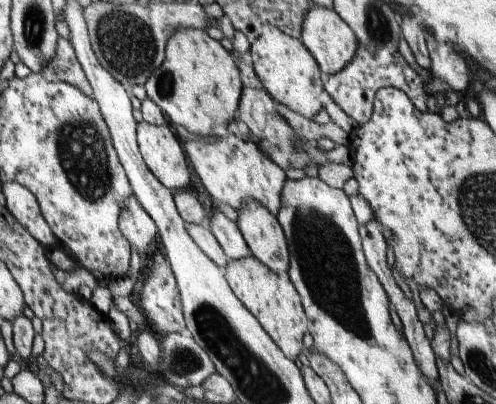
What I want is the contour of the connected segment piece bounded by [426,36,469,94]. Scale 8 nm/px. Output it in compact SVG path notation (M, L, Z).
M434 36L426 38L431 64L432 78L446 82L451 90L460 94L468 85L468 67L464 58L458 56L446 42L436 40Z

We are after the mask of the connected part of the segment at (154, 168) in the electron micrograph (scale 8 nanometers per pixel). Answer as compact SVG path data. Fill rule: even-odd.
M142 120L136 130L136 140L148 170L151 170L168 190L180 190L188 186L190 170L186 154L168 124L151 125Z

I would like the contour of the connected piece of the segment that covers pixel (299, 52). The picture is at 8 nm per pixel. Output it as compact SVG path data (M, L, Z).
M269 29L251 42L251 57L255 73L276 102L310 120L320 112L323 107L318 99L323 90L321 70L301 39L292 38L282 30Z

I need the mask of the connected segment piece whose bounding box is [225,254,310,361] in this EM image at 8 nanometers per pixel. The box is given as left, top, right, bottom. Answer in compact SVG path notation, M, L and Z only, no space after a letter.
M252 254L240 260L228 259L225 270L231 289L235 291L244 306L259 319L264 330L271 335L280 350L283 350L284 354L293 361L300 356L301 352L306 352L302 342L310 322L302 306L301 296L289 275L276 274Z

